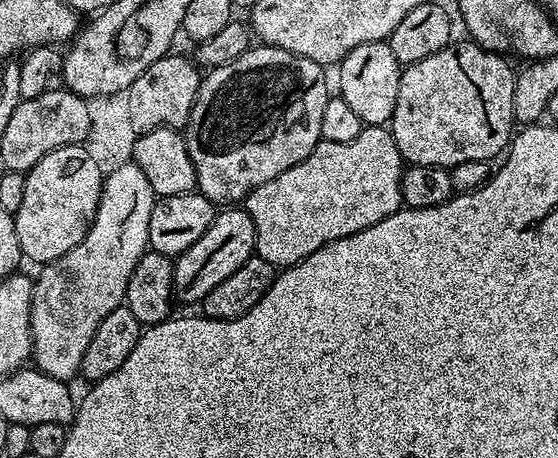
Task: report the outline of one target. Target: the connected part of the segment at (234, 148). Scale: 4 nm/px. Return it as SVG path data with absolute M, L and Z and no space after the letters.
M253 46L238 58L234 58L234 62L230 62L226 66L218 66L211 69L201 79L196 101L190 110L190 118L183 129L182 135L188 147L190 160L194 162L196 188L207 200L212 201L217 206L239 205L255 188L262 186L266 182L270 182L274 178L278 178L278 174L290 170L290 166L298 166L298 162L302 162L308 157L314 150L314 146L321 141L322 114L326 110L326 102L330 98L328 80L324 77L324 72L326 72L325 65L314 62L310 58L302 58L298 54L290 54L290 50L269 48L267 46Z

